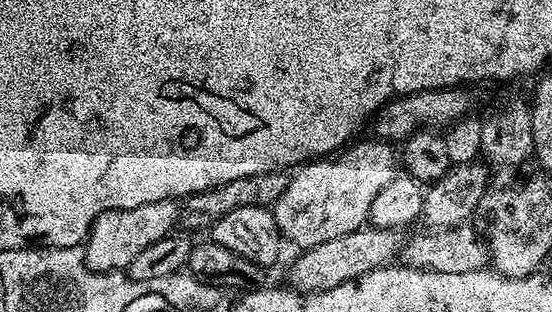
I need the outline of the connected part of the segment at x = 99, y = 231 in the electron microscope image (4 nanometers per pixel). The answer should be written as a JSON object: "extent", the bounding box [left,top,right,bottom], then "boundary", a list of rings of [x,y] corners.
{"extent":[85,200,181,272],"boundary":[[[177,200],[149,202],[145,206],[114,208],[102,212],[91,223],[85,241],[87,267],[93,272],[123,272],[130,269],[133,258],[137,258],[145,246],[153,246],[153,242],[161,242],[161,238],[171,235],[180,220],[181,204]]]}

